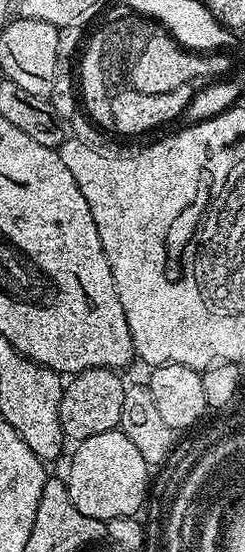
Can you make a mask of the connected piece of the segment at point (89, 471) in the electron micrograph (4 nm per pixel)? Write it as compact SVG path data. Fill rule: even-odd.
M120 428L103 431L103 435L91 435L91 439L80 442L74 449L77 450L69 461L67 484L71 503L75 503L75 507L79 507L83 515L91 515L91 519L107 522L142 512L151 488L151 466L145 462L143 455L139 455L139 450L131 443L131 439L121 433Z

